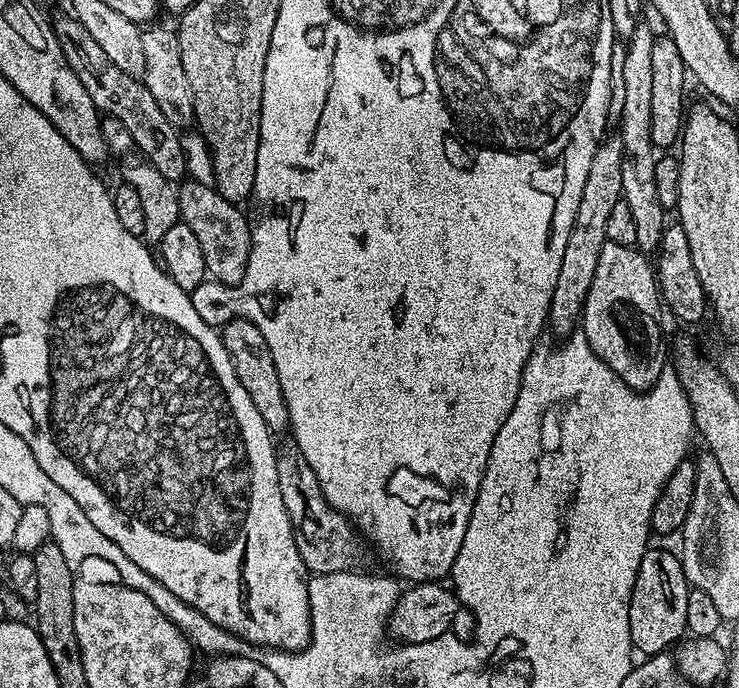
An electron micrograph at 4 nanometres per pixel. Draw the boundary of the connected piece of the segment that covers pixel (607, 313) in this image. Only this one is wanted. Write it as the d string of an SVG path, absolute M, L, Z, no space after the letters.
M607 240L602 246L602 255L598 258L598 270L594 270L594 282L590 282L590 294L586 294L586 302L582 313L582 331L590 350L626 382L636 392L647 392L658 382L658 378L666 371L670 360L670 350L664 345L664 332L659 328L662 301L660 290L656 286L656 274L649 257L635 246L618 246L618 242Z

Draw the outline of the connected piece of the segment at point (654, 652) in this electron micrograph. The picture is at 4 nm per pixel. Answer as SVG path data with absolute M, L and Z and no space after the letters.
M649 547L642 558L642 566L638 566L638 578L634 578L634 590L630 594L630 638L632 639L633 649L637 653L643 654L645 657L657 656L659 652L668 652L685 635L686 632L686 598L688 597L688 589L690 585L684 568L680 565L680 557L675 551L667 552L664 548Z

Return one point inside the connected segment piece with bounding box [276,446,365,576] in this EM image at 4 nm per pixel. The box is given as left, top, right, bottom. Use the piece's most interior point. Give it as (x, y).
(327, 541)

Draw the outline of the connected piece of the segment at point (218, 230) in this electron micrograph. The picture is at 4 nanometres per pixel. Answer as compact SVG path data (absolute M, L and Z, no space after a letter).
M191 178L185 179L178 188L178 206L183 224L194 230L206 257L206 270L218 283L240 284L246 278L246 266L250 262L252 224L240 213L241 209L218 194L211 183L199 184Z

